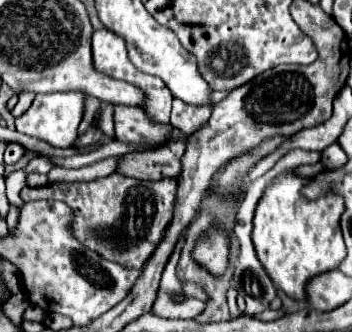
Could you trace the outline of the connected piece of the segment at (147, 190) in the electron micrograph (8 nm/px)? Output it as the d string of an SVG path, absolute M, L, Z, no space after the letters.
M111 173L109 177L89 183L49 183L45 187L25 187L21 191L21 199L55 199L67 203L75 215L73 235L81 239L87 249L99 251L103 259L111 259L123 267L143 269L173 219L175 187L177 183L173 179L137 181L121 173Z

